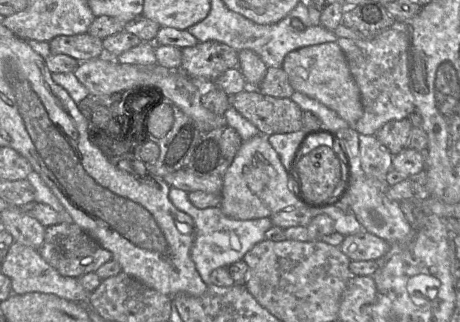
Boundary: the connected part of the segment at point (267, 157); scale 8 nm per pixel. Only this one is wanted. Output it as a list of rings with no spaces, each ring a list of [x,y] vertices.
[[[259,134],[244,141],[222,176],[223,188],[219,207],[232,219],[250,220],[271,217],[279,211],[300,205],[289,189],[288,176],[291,172],[285,169],[267,137]]]

